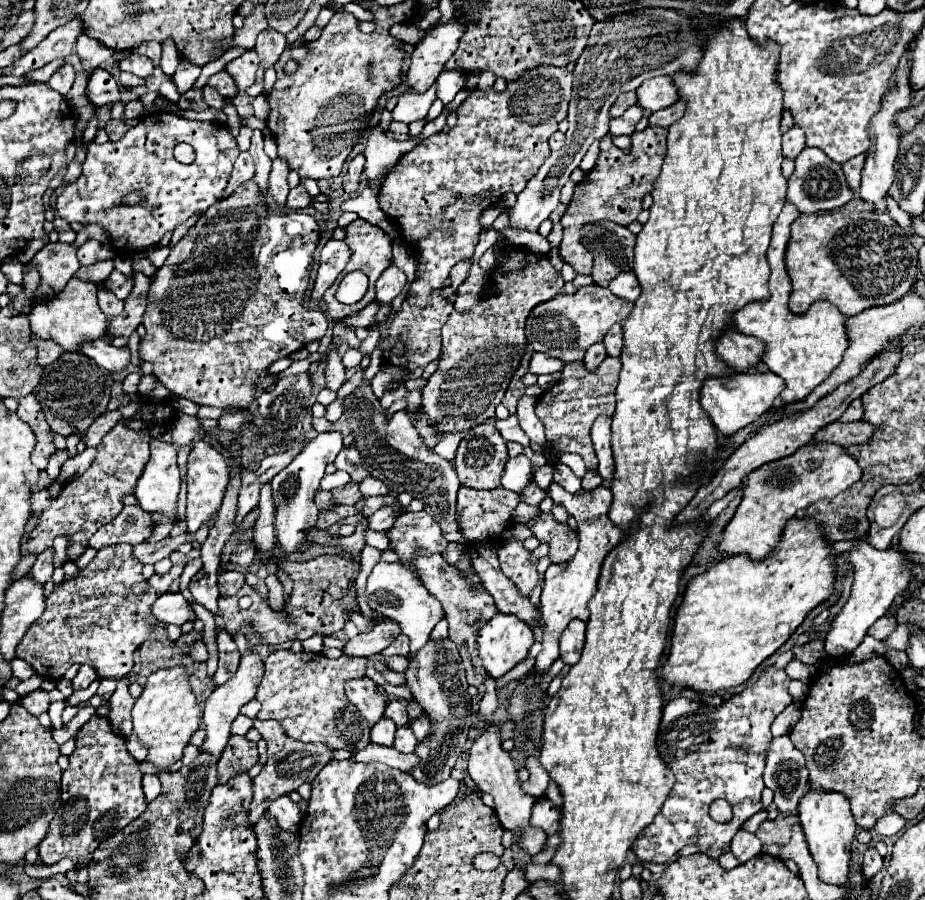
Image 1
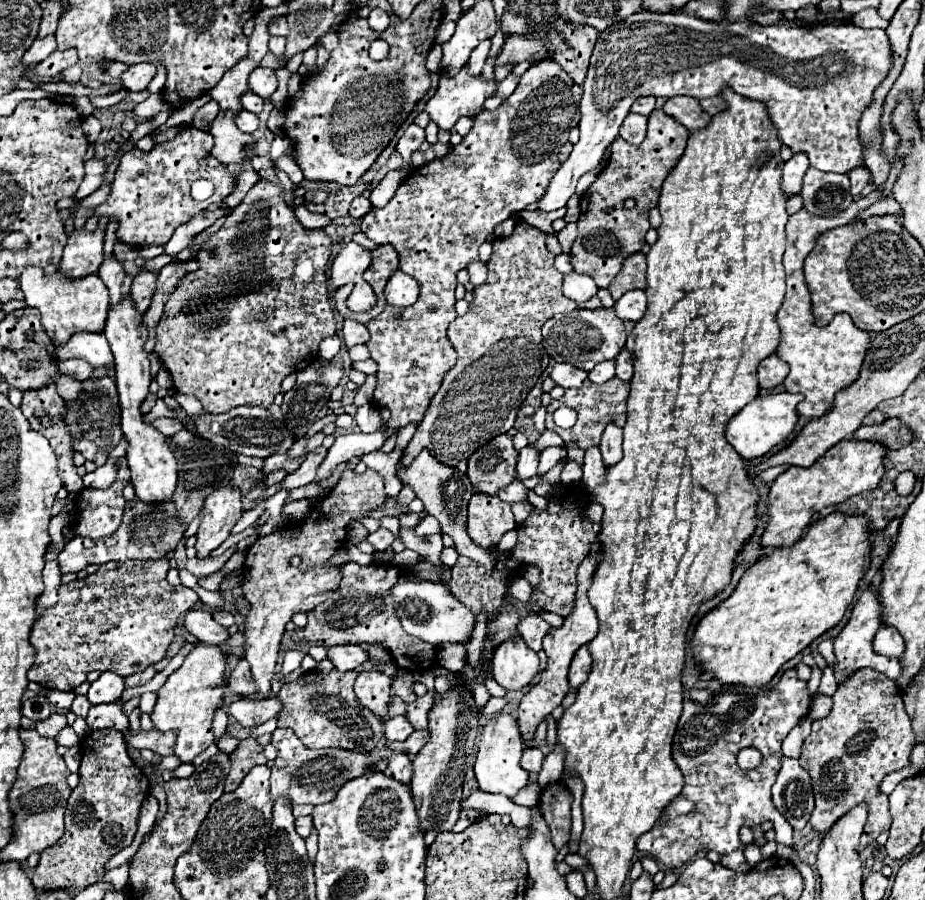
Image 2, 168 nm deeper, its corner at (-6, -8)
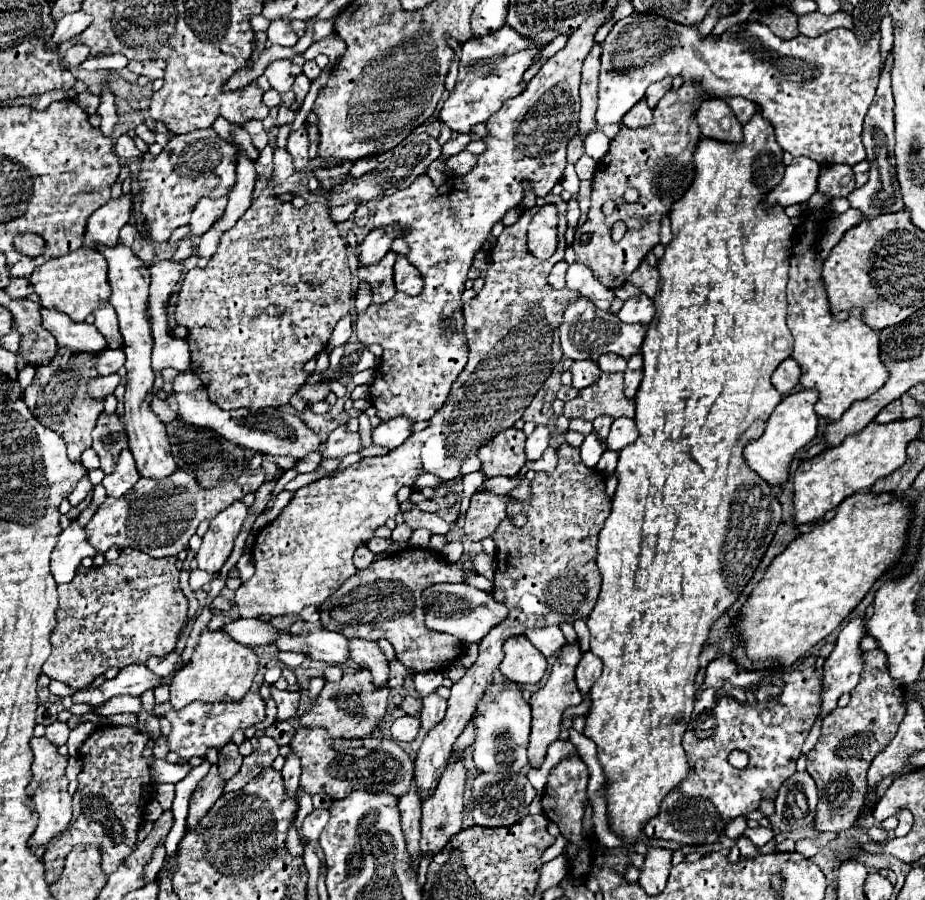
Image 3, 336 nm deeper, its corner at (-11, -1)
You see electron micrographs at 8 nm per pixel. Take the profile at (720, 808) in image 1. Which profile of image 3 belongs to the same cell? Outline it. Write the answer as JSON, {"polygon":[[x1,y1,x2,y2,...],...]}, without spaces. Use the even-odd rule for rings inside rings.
{"polygon":[[739,816,739,818,735,818,735,820,731,820,731,822,727,824,725,834,727,834,727,838,737,840,737,838,741,838,741,836,743,836,745,828,747,828,747,820,745,820,743,816]]}

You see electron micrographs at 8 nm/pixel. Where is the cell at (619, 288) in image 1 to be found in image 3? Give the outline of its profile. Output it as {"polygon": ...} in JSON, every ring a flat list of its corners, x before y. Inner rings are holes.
{"polygon":[[645,294,629,298,617,316,621,322,627,322,627,324,649,324,655,316,653,300,649,300]]}

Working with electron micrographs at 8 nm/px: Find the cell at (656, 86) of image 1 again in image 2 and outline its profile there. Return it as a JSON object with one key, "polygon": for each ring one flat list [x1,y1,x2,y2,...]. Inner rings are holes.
{"polygon":[[686,95,670,97,670,99,666,99,662,109,664,109,664,113,668,117,674,117,674,121,684,125,688,131,696,131,706,121,710,121,710,115,706,115,700,109,700,105,698,105,698,101,694,97,686,97]]}

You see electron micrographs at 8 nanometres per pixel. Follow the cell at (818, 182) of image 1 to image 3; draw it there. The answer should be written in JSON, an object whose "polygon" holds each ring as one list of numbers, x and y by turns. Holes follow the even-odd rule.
{"polygon":[[847,164,823,166,819,174,819,192,829,198,849,196,855,190,855,174]]}

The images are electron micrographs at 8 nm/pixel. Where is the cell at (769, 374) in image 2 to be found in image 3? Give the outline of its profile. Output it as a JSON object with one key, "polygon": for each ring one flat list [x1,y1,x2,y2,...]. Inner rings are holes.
{"polygon":[[787,358,779,364,779,368,775,370,773,374,773,384,775,388,787,396,799,382,799,376,801,376,801,370,799,370,799,364,793,360,793,358]]}

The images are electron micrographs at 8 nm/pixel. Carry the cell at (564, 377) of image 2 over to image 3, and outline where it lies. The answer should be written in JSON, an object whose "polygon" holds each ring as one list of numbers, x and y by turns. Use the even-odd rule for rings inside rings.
{"polygon":[[581,360,581,362,573,362,571,374,573,374,573,386,581,390,595,384,601,376,601,370,595,360]]}

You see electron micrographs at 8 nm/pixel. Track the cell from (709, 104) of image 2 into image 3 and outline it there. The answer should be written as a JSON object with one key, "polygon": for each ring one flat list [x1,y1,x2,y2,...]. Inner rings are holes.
{"polygon":[[729,98,729,106,741,124,747,124,751,120,751,114,757,112,757,106,745,98]]}

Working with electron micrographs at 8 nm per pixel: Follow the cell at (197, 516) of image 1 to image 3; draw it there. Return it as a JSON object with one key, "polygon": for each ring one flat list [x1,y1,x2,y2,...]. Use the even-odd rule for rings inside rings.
{"polygon":[[233,502,227,510,219,512,203,536,203,544,197,552,199,568,205,572,219,572,227,558,231,556,233,542,241,530,241,524,247,516,247,506,243,502]]}

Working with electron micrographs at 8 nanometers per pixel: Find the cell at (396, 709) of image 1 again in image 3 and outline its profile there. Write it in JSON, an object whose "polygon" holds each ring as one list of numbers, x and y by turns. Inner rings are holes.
{"polygon":[[413,716,397,718,391,726,391,736,393,740,399,740,399,742,413,742,417,734,419,734,419,720]]}

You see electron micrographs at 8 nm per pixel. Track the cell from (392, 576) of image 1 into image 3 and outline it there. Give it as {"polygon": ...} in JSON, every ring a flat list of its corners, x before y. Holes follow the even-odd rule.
{"polygon":[[435,584,423,592,423,600,427,610,425,624,431,630,455,636,465,644,471,644,471,642,479,644,493,626,501,624,507,618,505,604,497,602,493,594,487,594,469,584]]}

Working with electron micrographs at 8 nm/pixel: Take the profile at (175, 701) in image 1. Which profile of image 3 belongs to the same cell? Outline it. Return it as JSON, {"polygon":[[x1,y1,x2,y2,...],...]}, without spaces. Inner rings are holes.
{"polygon":[[205,626,199,636,191,662,183,670,179,670,179,674,175,674,175,678,171,680,171,686,169,686,171,700,169,702,175,708,183,708,195,700,223,702,225,696,231,696,231,700,237,702,249,692,257,672,259,672,259,656,253,652,253,648,235,642,223,630,213,632]]}

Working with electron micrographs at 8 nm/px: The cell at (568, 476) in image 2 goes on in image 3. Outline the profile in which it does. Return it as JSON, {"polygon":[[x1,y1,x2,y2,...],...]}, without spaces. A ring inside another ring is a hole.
{"polygon":[[593,430,593,432,585,438,585,442,581,444,581,460,583,460,583,464,589,466,589,468,595,468,595,464,599,462,601,454,603,454,605,450,607,450,607,444,601,442,599,436,597,436,597,432]]}

